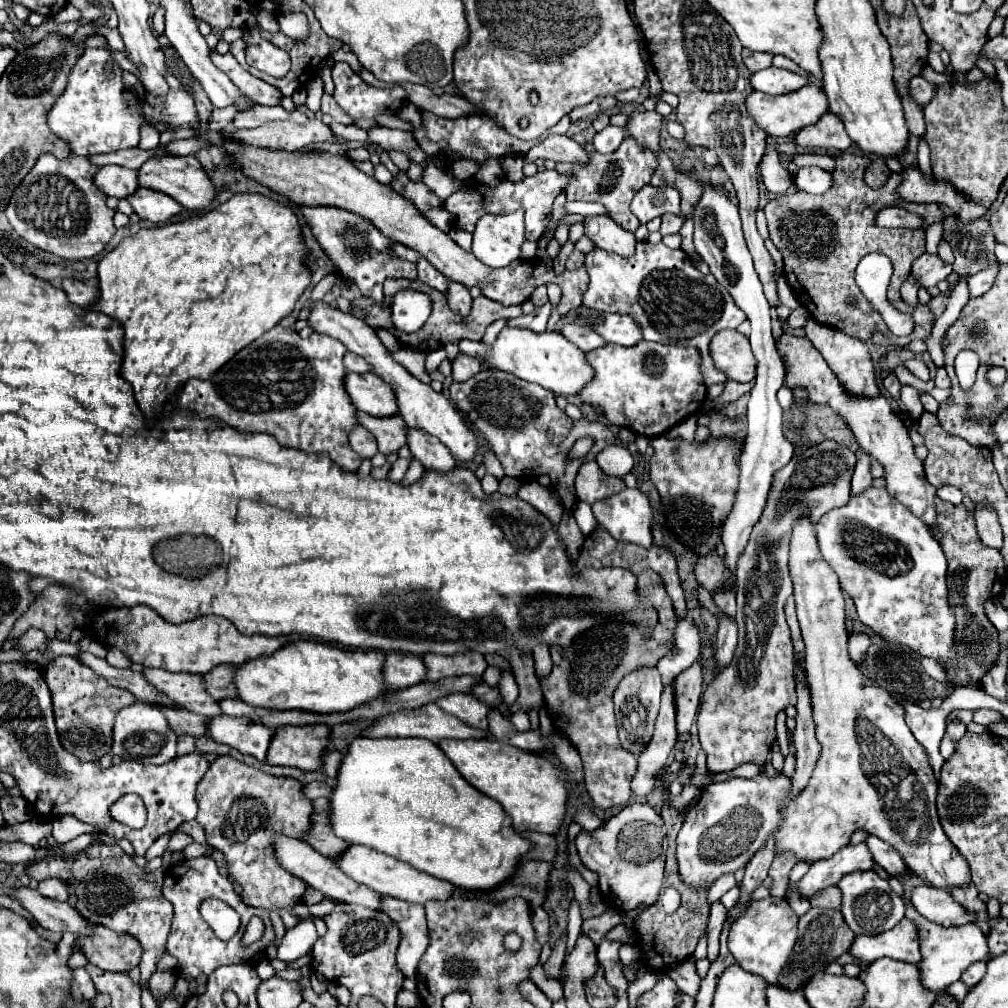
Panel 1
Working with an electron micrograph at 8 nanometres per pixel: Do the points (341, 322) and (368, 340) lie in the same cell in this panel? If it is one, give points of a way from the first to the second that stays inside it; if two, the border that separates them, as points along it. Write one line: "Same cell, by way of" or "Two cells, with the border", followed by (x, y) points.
Same cell, by way of (360, 335)

